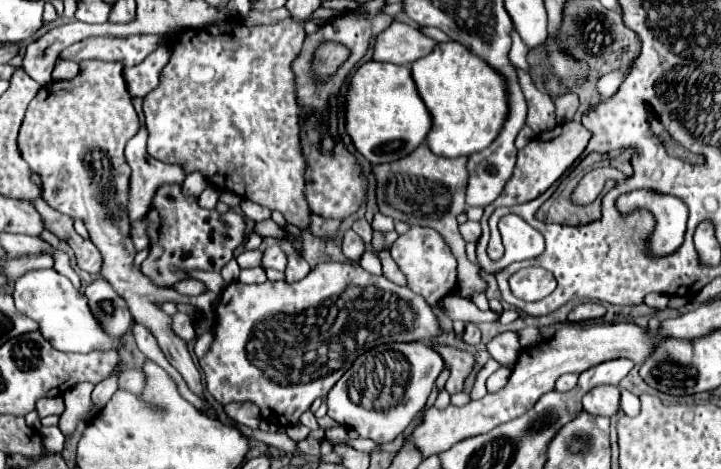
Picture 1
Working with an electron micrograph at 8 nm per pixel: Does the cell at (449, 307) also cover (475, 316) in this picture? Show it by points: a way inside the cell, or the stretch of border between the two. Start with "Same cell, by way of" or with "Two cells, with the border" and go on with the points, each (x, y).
Same cell, by way of (462, 311)

